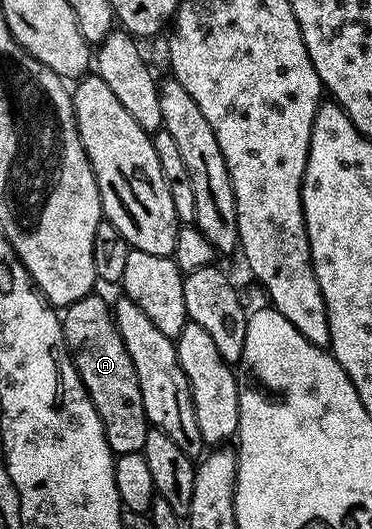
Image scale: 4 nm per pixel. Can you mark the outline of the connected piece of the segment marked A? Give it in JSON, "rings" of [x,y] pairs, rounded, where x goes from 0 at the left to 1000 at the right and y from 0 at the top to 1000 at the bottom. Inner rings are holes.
{"rings":[[[245,556],[194,571],[164,592],[167,629],[188,671],[199,675],[199,698],[269,783],[280,805],[280,828],[296,853],[331,862],[379,854],[387,828],[398,828],[406,800],[392,792],[387,752],[376,752],[376,722],[366,715],[366,692],[333,662],[333,647],[306,614],[298,569],[266,556]]]}

